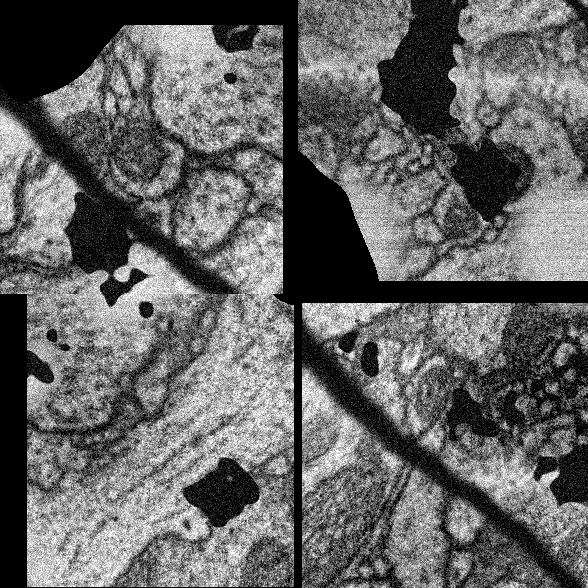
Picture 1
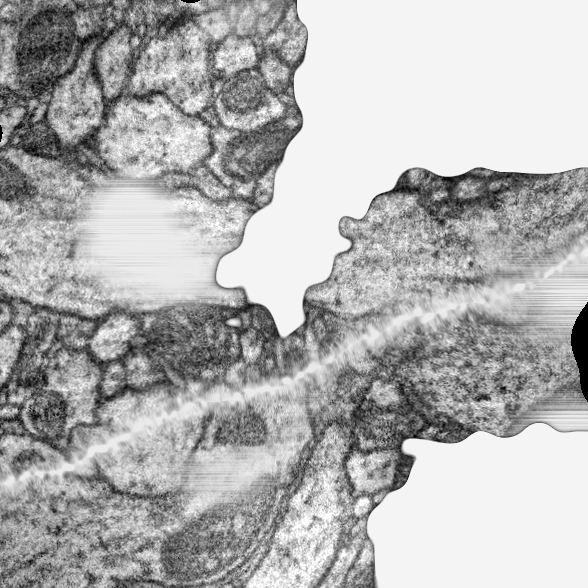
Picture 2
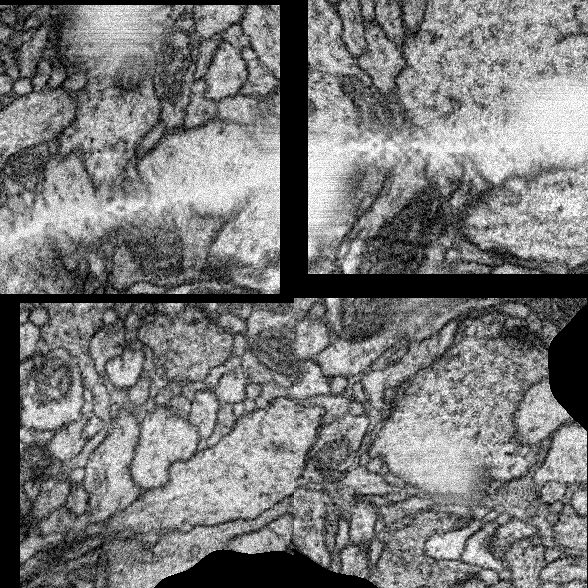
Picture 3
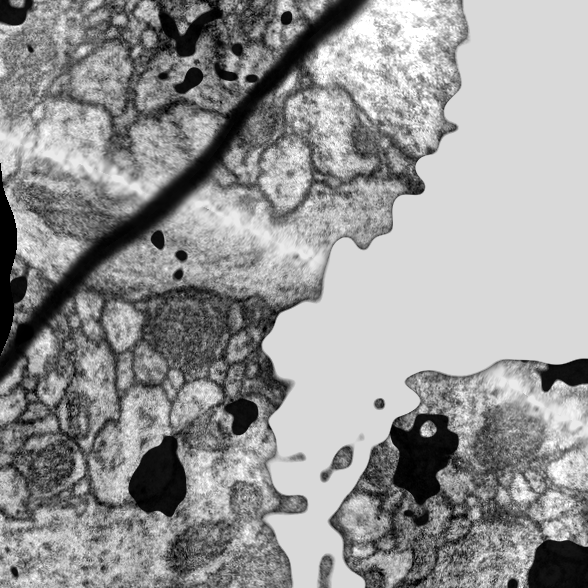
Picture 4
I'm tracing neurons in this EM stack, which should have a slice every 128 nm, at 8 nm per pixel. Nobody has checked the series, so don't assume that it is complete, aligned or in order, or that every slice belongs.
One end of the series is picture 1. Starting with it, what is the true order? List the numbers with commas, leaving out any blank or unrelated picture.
1, 2, 4, 3

